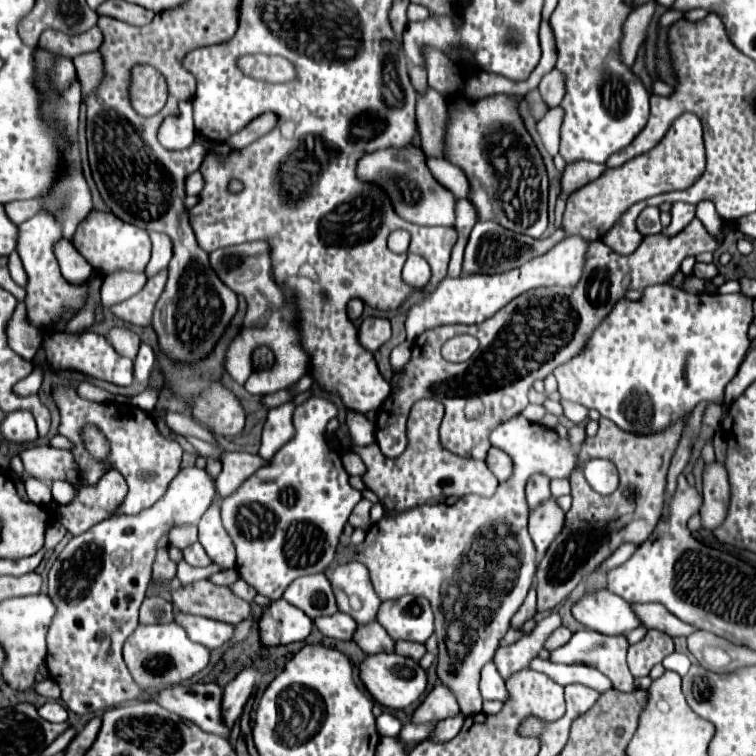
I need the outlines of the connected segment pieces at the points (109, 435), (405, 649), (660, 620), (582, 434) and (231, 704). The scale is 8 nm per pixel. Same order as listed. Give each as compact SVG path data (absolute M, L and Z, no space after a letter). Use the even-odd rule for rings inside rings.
M56 387L54 397L56 397L56 403L60 407L60 417L62 417L58 431L74 443L72 453L74 453L78 465L80 465L82 479L86 483L94 485L108 469L116 469L124 475L130 491L126 495L126 501L120 505L118 515L120 513L132 515L132 513L138 513L146 507L152 507L166 493L170 481L180 471L182 447L174 439L166 439L158 433L150 413L136 409L132 405L86 401L86 399L78 397L76 389L72 389L72 387L68 387L68 389ZM86 425L96 425L102 431L102 435L108 439L110 451L108 451L108 459L105 463L97 462L94 457L90 457L90 453L84 451L82 429Z
M396 641L394 653L404 655L404 657L410 657L414 661L420 661L422 655L426 653L426 647L422 643L414 643L414 641Z
M634 603L632 605L636 617L640 619L640 623L648 629L658 629L668 633L670 637L678 637L678 635L690 635L692 631L696 631L692 625L680 621L678 617L674 617L670 611L664 609L664 605L658 603Z
M574 425L572 429L568 429L568 441L576 447L582 445L582 441L586 439L586 431L584 431L584 425Z
M244 669L232 683L224 687L222 693L222 723L232 729L236 719L242 715L242 709L256 687L258 673L254 669Z

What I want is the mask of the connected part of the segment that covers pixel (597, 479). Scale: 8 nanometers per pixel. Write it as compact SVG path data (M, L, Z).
M604 459L588 461L584 465L584 475L590 487L600 495L610 495L618 487L618 471L610 461L604 461Z

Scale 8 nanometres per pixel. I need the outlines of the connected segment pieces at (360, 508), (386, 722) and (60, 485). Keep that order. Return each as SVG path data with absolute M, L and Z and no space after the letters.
M362 499L356 507L354 507L354 511L352 511L352 515L350 515L350 525L352 527L362 527L362 529L370 529L370 525L372 525L372 521L370 521L370 507L372 507L372 503L368 501L368 499Z
M384 711L376 719L376 727L379 735L382 735L382 737L396 737L400 733L400 729L402 729L400 721L392 713L388 713L388 711Z
M55 481L51 488L52 498L59 503L64 505L72 501L76 495L75 487L66 483L65 481Z

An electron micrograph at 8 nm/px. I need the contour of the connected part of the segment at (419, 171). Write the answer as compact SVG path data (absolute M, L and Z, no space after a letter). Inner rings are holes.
M380 149L366 153L358 161L356 177L364 183L374 183L378 185L390 199L394 211L418 225L454 225L454 203L456 197L444 189L436 179L430 175L426 163L424 163L424 153L420 149Z

